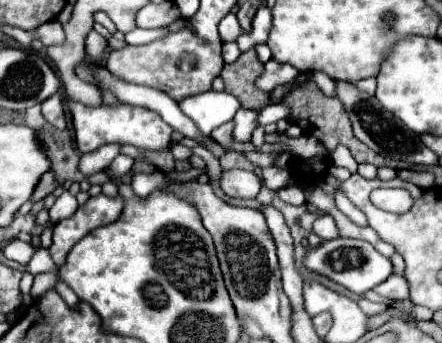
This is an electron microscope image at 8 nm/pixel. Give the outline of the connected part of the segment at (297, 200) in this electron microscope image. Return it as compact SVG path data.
M284 187L278 191L278 197L290 205L304 205L304 193L300 187Z

